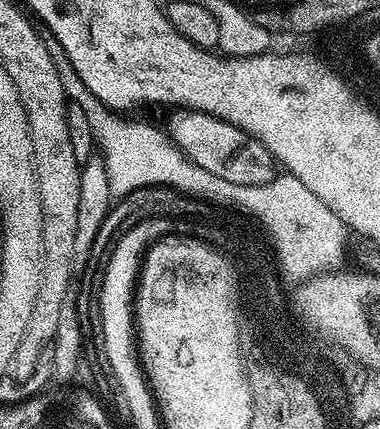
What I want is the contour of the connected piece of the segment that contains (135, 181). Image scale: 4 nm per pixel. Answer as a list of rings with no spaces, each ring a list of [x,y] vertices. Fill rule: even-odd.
[[[48,38],[46,45],[61,75],[66,96],[78,103],[83,113],[87,113],[87,121],[91,121],[93,142],[99,158],[105,163],[114,196],[126,195],[140,187],[174,187],[194,199],[213,205],[232,205],[252,217],[263,228],[271,247],[281,247],[281,259],[285,259],[285,267],[289,267],[293,275],[305,275],[305,271],[313,271],[313,267],[325,273],[340,264],[337,262],[346,254],[347,228],[334,211],[327,209],[327,205],[323,205],[323,201],[319,201],[319,197],[303,185],[303,181],[294,175],[281,173],[267,185],[234,185],[231,181],[223,181],[223,177],[207,173],[207,169],[188,159],[164,130],[160,131],[149,123],[124,119],[124,114],[100,103],[74,73],[66,51],[57,39]]]

